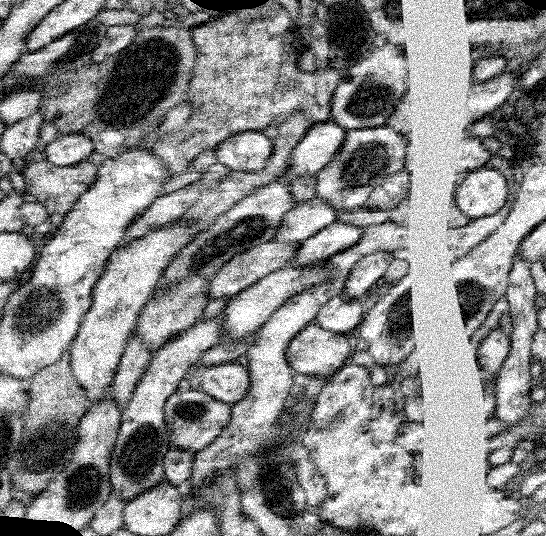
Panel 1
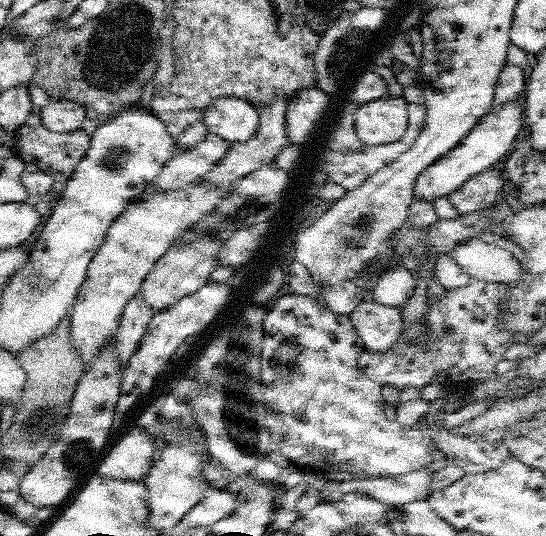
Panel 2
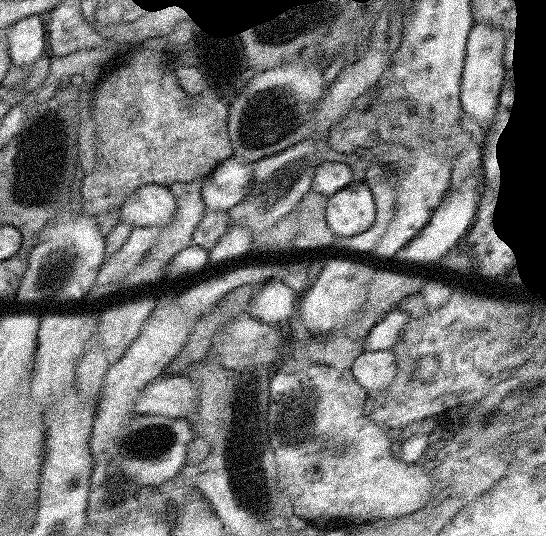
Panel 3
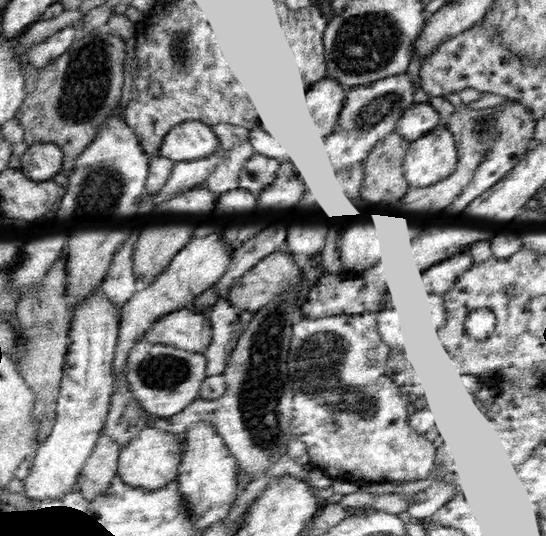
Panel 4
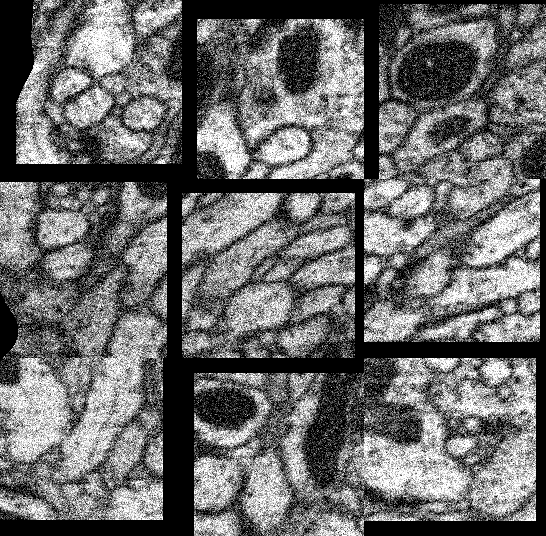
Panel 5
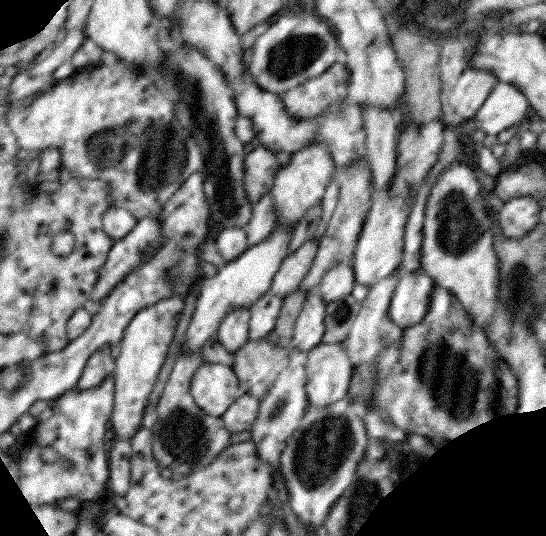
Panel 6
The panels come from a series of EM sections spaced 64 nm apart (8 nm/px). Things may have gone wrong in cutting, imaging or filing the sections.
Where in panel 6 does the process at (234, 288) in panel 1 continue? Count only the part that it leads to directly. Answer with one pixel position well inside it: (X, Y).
(284, 281)

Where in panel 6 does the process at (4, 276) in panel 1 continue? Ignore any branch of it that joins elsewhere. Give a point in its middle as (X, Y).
(505, 107)

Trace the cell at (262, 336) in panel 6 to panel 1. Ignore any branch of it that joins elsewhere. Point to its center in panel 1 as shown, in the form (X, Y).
(340, 236)

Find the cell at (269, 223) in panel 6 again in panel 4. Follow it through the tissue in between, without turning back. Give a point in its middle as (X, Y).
(276, 237)

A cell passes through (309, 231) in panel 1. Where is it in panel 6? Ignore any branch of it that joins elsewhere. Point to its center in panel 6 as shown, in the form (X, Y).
(306, 328)

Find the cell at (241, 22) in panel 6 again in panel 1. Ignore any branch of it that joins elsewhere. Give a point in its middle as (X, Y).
(156, 515)

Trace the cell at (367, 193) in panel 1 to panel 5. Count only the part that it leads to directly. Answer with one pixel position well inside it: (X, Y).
(438, 131)

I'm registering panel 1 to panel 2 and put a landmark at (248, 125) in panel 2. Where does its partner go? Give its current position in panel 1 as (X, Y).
(257, 154)

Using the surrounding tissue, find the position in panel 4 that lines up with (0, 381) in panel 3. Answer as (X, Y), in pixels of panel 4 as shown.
(27, 289)

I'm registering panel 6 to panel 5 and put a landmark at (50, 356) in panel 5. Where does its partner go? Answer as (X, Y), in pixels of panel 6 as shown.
(430, 0)

